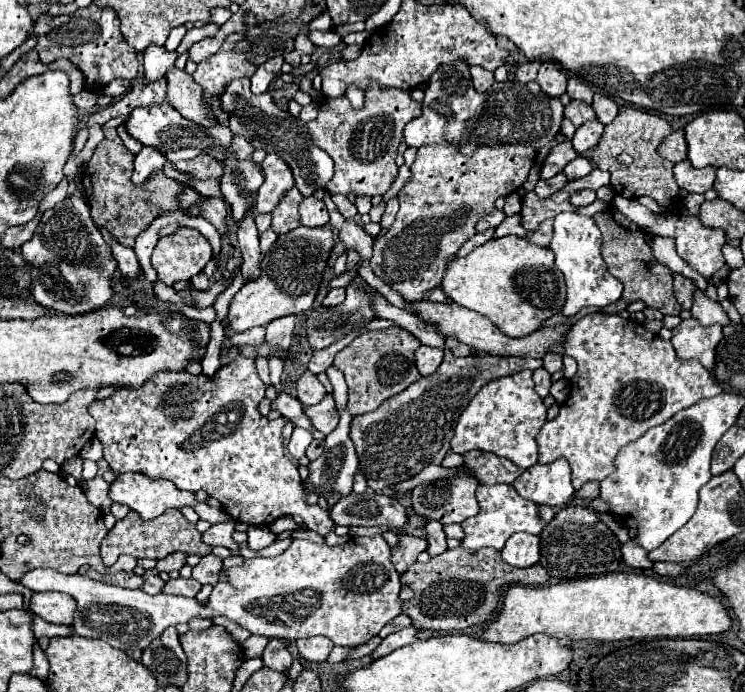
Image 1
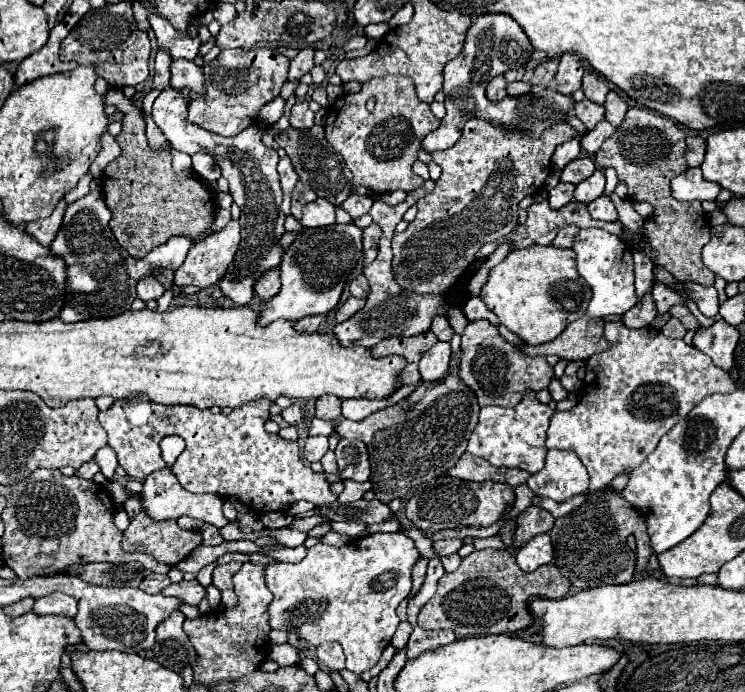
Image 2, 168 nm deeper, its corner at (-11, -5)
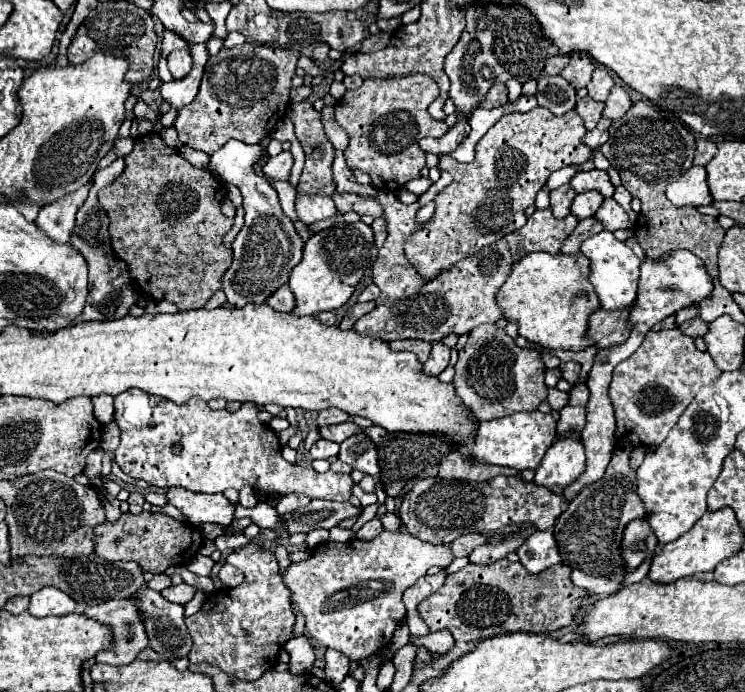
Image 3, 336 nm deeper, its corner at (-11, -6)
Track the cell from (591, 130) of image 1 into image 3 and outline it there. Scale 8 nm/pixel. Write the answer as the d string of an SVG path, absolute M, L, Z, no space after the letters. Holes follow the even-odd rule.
M602 117L602 119L598 121L598 127L594 127L592 131L588 131L588 133L582 137L582 143L588 145L590 149L602 147L602 145L606 143L606 139L608 139L608 127L610 127L610 123L612 123L610 119Z

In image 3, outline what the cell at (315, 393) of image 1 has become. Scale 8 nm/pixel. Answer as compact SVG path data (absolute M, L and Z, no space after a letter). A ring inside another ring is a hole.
M324 409L318 413L318 425L338 425L338 423L346 423L350 419L348 413L344 411L336 411L336 409Z

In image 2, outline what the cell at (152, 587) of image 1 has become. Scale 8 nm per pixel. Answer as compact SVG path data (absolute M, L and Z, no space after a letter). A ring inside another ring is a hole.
M148 574L140 582L140 590L144 590L146 594L160 594L166 586L170 586L170 578L166 574Z

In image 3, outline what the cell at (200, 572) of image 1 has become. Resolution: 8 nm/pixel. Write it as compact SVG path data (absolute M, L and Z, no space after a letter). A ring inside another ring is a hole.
M224 563L224 565L222 565L222 569L220 569L218 577L222 579L222 585L224 585L224 587L236 587L236 585L240 585L240 583L242 583L242 579L244 579L242 571L240 571L240 569L236 569L234 565L228 565L228 563Z

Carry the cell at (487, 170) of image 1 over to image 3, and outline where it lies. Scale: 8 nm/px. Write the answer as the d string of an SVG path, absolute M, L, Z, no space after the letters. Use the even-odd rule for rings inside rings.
M534 107L528 113L508 113L504 115L476 145L476 159L472 163L458 163L450 155L440 155L440 169L448 171L452 175L452 183L444 187L434 199L436 213L426 223L426 229L418 231L416 235L410 235L404 251L406 259L420 271L424 279L436 277L440 271L446 271L452 263L474 255L486 245L492 245L500 237L518 231L526 223L526 207L534 203L536 193L546 185L546 179L556 169L568 167L568 165L582 165L590 159L592 149L582 143L586 129L580 119L580 115L572 109L564 113L562 117L556 117L546 107Z

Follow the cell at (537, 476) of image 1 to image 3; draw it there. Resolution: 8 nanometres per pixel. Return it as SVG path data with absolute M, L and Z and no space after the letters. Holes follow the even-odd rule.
M566 437L556 441L536 469L534 481L544 487L566 487L584 471L584 445L580 439Z

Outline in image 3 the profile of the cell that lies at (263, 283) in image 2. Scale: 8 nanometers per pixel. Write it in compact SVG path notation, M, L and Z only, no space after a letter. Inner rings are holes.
M284 285L280 287L280 291L276 291L276 295L272 295L272 299L268 299L268 305L276 311L292 311L296 307L294 293L290 291L288 285Z

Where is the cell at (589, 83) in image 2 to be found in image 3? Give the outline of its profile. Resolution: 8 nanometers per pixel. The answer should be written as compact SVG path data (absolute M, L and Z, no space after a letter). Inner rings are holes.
M596 67L594 69L594 75L592 75L592 81L588 83L586 89L588 89L588 95L594 101L606 101L612 85L614 85L612 73L606 67Z

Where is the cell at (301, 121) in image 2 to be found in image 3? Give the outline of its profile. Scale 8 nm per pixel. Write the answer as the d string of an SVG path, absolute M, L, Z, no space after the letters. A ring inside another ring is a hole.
M300 101L300 103L292 103L288 115L290 115L290 119L294 121L294 127L296 127L296 139L300 141L300 145L302 145L302 149L306 153L306 165L304 165L302 175L300 175L298 191L306 191L306 193L328 193L328 195L332 195L336 191L336 183L332 179L332 163L334 163L336 149L332 147L332 143L324 135L322 113L316 111L310 101Z

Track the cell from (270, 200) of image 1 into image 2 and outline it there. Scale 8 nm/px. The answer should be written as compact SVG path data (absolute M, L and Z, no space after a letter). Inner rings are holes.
M288 156L280 158L280 162L278 162L278 174L280 174L280 184L282 184L284 194L292 194L296 182L298 182L298 174L294 172L292 162L290 162Z

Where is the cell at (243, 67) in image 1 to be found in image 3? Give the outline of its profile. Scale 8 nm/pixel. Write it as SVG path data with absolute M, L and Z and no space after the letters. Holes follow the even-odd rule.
M248 41L236 47L222 47L218 55L208 59L196 99L178 111L174 129L178 131L180 141L208 155L218 151L230 139L248 145L260 143L288 113L298 57L300 53L294 49Z

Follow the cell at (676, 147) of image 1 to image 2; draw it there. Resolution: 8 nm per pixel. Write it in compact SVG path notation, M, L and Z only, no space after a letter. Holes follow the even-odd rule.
M690 136L686 138L686 164L688 166L700 166L704 162L704 154L706 154L706 142L700 136Z

